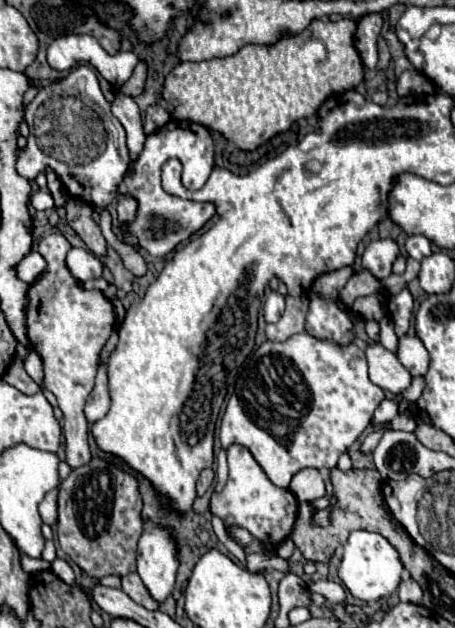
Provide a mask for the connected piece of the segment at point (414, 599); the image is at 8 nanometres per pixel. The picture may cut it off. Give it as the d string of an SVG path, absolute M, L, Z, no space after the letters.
M404 579L398 585L398 597L400 601L408 601L408 603L418 603L422 597L422 589L418 587L418 583L414 583L412 579Z

